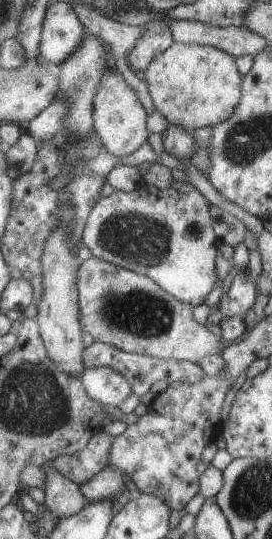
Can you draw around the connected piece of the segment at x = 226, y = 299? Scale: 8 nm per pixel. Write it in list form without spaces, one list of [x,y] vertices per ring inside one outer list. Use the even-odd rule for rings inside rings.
[[[248,271],[238,272],[229,292],[227,295],[223,295],[222,298],[219,310],[225,318],[246,314],[253,307],[256,300],[256,284]]]

